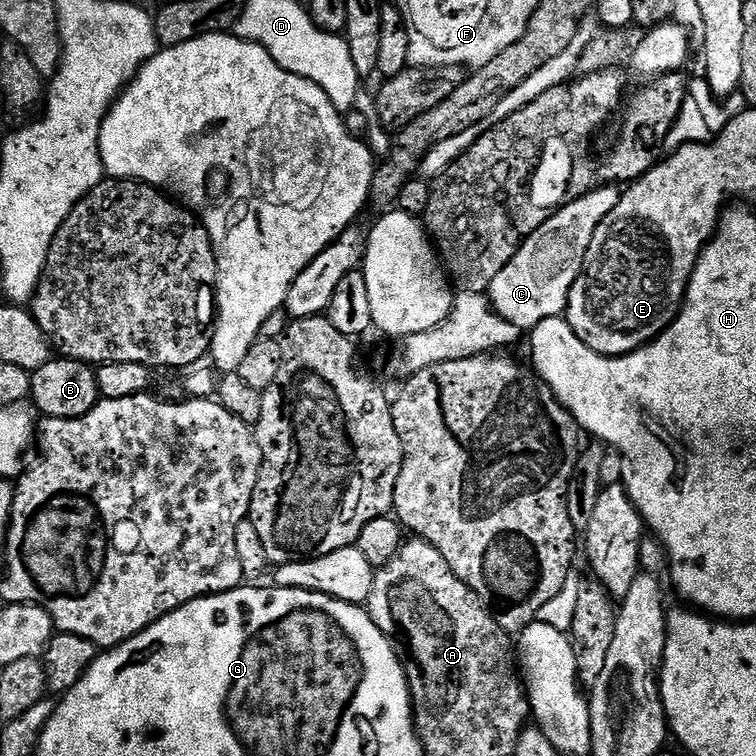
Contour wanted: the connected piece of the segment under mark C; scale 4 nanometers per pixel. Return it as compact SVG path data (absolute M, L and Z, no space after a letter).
M596 186L593 189L593 192L588 192L577 200L569 199L557 208L537 232L524 239L512 261L488 287L486 296L491 309L516 330L531 330L546 318L565 315L570 290L584 268L584 259L590 250L594 230L598 230L606 214L610 214L610 210L614 210L620 201L619 187Z

